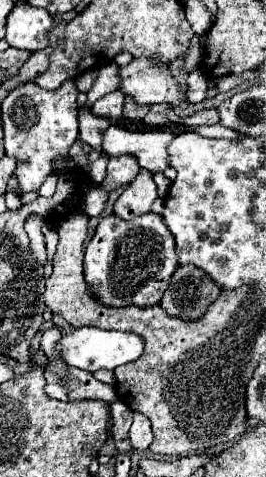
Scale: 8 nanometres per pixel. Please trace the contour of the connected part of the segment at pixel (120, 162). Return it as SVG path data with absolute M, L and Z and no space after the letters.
M121 155L121 159L109 159L107 165L107 175L101 183L101 189L105 189L107 193L125 187L133 181L133 177L137 177L141 169L137 167L137 161L133 159L133 155Z

